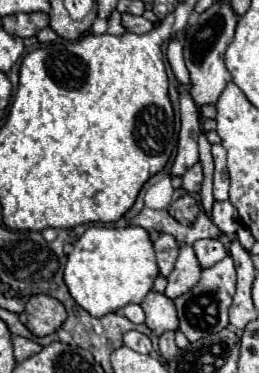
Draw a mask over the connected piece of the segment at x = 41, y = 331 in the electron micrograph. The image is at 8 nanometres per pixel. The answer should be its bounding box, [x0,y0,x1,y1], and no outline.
[19,294,67,336]

